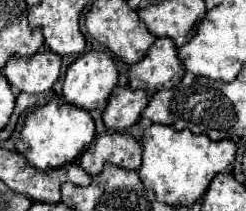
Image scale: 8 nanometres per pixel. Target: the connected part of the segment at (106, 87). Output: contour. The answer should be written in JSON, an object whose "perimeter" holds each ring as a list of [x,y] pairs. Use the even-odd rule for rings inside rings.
{"perimeter":[[[83,52],[67,66],[63,80],[63,100],[83,110],[103,110],[117,84],[117,68],[109,54]]]}

